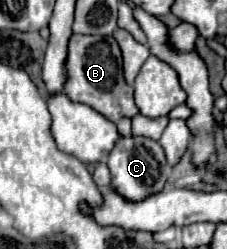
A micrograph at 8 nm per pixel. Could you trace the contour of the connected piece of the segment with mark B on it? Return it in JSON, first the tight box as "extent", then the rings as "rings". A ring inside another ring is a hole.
{"extent":[64,35,138,123],"rings":[[[72,35],[68,45],[68,61],[66,61],[68,83],[64,93],[70,101],[86,103],[106,119],[118,123],[122,117],[136,117],[138,107],[134,103],[134,91],[124,79],[122,71],[122,53],[114,37],[94,37],[94,35]]]}

